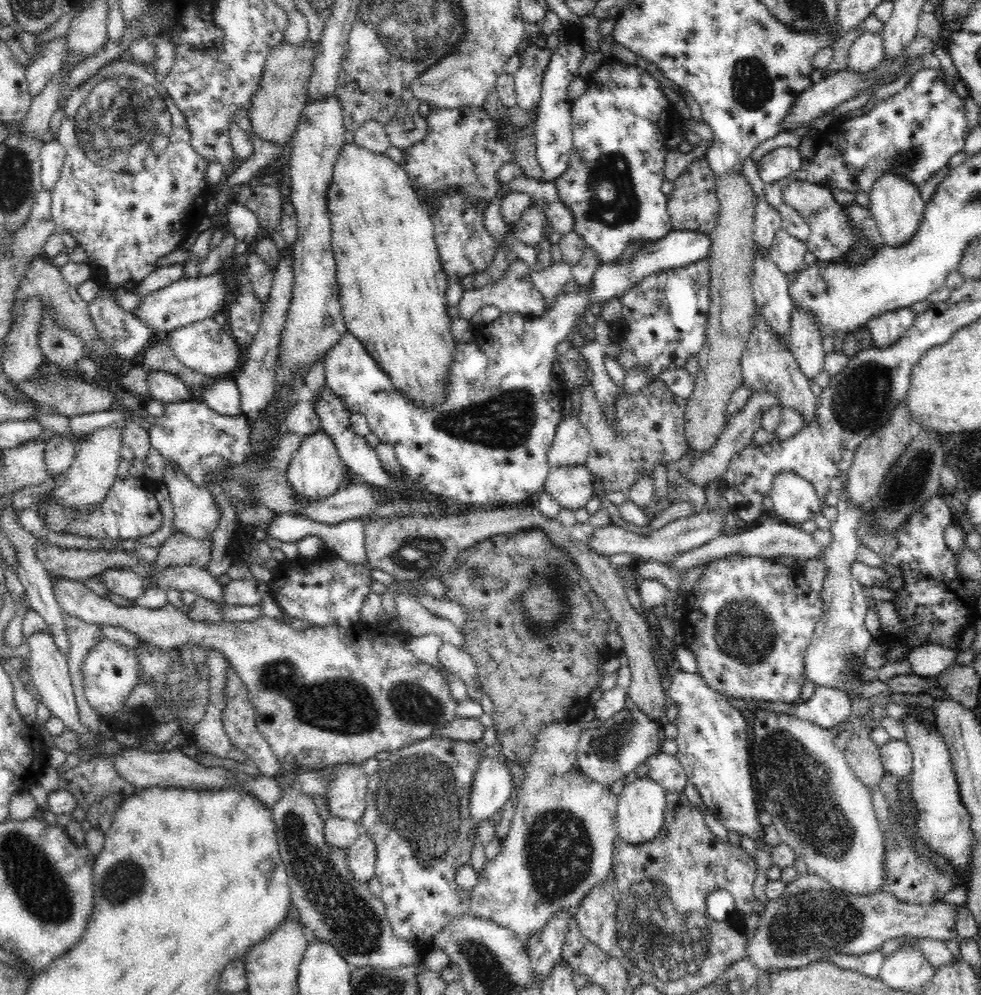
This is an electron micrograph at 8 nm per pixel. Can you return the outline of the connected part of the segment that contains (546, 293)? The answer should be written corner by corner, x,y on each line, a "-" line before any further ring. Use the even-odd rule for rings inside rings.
566,261
552,263
529,274
530,282
542,293
548,308
552,308
560,289
572,278
572,266

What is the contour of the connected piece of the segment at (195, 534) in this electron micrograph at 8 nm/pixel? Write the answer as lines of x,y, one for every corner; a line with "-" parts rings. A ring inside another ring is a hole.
166,463
164,479
160,484
166,485
170,492
171,503
174,507
174,520
172,520
172,531
184,533
196,540
206,540
208,536
219,526
221,512
220,503
213,497
213,494
205,487
196,487
180,467
174,463

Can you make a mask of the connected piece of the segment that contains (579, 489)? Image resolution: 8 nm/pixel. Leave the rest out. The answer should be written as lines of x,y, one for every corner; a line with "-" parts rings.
585,465
550,468
544,492
548,492
561,508
585,508
594,497
595,477

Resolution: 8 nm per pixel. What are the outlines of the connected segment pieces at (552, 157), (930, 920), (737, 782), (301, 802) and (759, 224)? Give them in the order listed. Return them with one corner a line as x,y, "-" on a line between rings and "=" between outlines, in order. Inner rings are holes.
571,36
562,46
552,51
547,69
543,76
540,103
533,115
534,137
536,137
536,159
544,171
545,181
554,181
568,168
573,147
572,134
572,102
567,95
570,82
579,74
580,62
584,59
585,49
581,46
578,36
=
806,873
785,886
784,892
765,904
764,911
759,915
758,930
746,944
744,959
750,959
758,971
768,974
782,970
800,969
819,961
830,962
832,954
865,956
880,949
885,942
892,939
913,937
916,939
930,938
932,941
946,941
957,938
956,910
960,905
949,903
908,904
896,900
891,893
880,890
877,893
848,893
836,890
824,878
816,874
=
677,670
666,682
669,702
678,705
677,759
681,762
690,784
698,789
706,814
727,828
729,832
748,835
754,842
764,838
763,827
758,820
758,804
750,748
748,746
748,722
740,710
734,708
725,696
718,694
708,683
694,673
=
284,786
282,798
271,806
272,818
276,829
277,845
282,862
288,873
288,886
290,889
292,912
296,915
310,935
314,935
320,941
332,945
338,950
340,957
348,963
351,971
363,967
386,968
396,970
415,965
420,961
420,949
408,940
395,936
392,932
390,919
386,914
386,906
382,899
370,893
368,882
356,881
348,869
348,852
328,845
324,839
324,818
318,813
318,806
312,797
298,793
297,790
=
765,194
756,198
756,216
754,216
754,242
762,251
770,252
776,231
780,230
782,219
773,206
766,200

